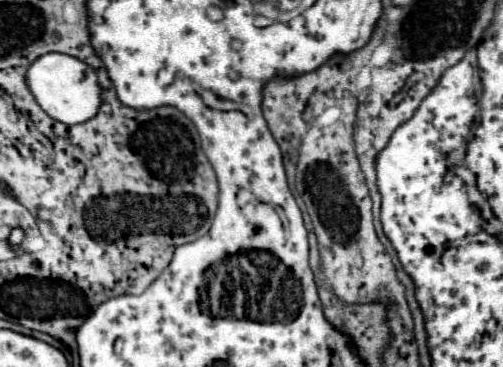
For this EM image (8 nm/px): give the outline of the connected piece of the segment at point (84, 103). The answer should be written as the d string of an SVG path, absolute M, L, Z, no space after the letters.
M50 52L50 54L40 56L28 68L26 84L34 100L40 104L40 108L50 118L64 124L82 124L94 118L94 114L98 114L98 106L102 104L100 100L102 90L98 90L98 80L96 80L94 70L90 70L90 66L86 66L82 60L68 54Z

